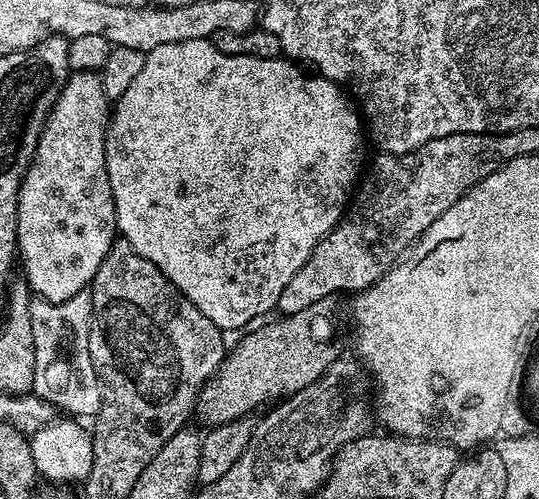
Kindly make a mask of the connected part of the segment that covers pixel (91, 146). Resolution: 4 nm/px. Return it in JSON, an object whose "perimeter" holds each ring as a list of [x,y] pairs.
{"perimeter":[[[71,72],[66,85],[60,91],[52,111],[42,128],[40,139],[36,143],[36,151],[32,163],[22,180],[22,186],[18,192],[18,244],[16,246],[17,256],[20,258],[20,269],[24,272],[24,280],[30,284],[30,292],[35,298],[43,301],[63,301],[72,299],[81,289],[87,288],[93,281],[96,271],[100,271],[100,263],[104,263],[104,255],[112,247],[118,233],[118,220],[116,219],[116,207],[112,199],[112,187],[108,183],[108,171],[106,170],[106,127],[110,123],[112,102],[104,95],[102,79],[98,73],[76,73]]]}

